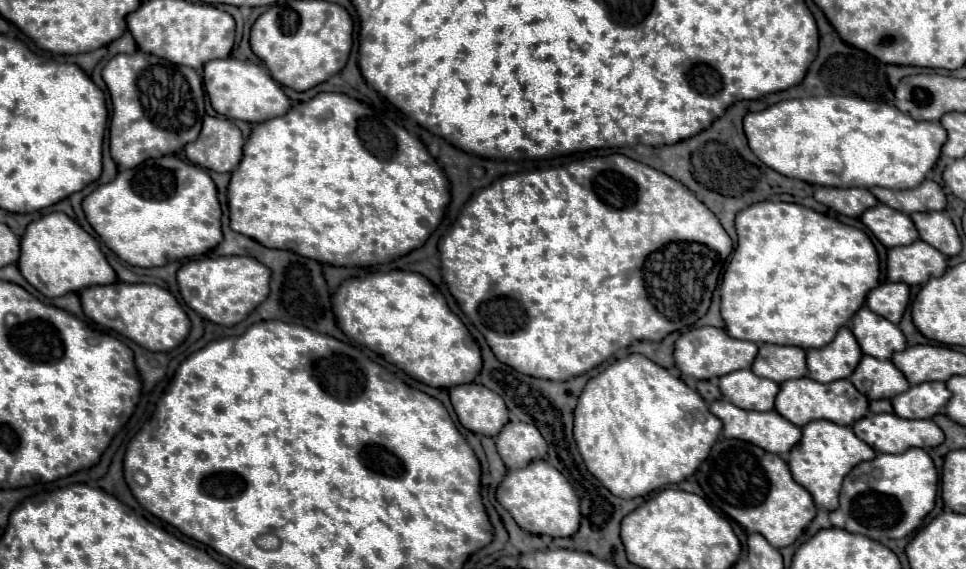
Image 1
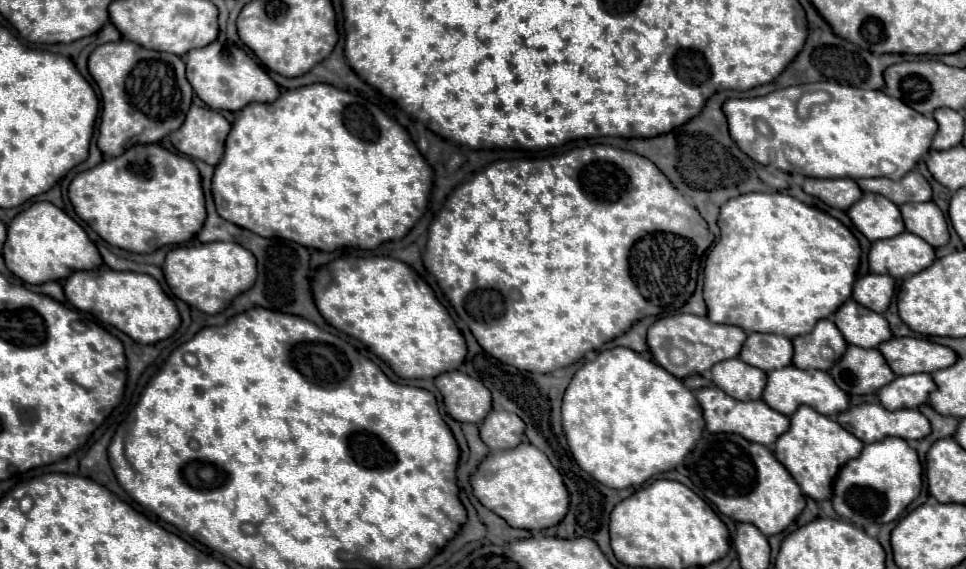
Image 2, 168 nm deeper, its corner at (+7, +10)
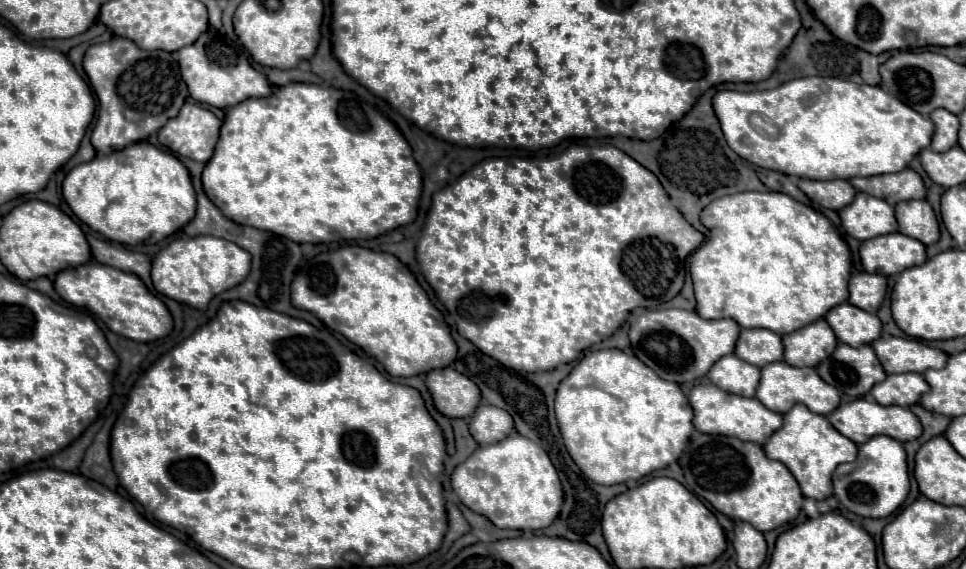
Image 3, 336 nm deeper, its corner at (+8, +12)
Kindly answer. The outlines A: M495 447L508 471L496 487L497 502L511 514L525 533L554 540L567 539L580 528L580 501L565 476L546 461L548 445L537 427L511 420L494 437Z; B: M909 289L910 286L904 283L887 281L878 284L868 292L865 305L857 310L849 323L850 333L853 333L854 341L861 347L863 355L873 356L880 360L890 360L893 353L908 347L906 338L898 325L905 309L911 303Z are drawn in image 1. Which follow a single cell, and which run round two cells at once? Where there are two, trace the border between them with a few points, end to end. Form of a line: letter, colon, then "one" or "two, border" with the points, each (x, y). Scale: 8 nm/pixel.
A: two, border (545, 459), (533, 458), (524, 466), (508, 470)
B: two, border (865, 304), (874, 313), (878, 313), (897, 325)

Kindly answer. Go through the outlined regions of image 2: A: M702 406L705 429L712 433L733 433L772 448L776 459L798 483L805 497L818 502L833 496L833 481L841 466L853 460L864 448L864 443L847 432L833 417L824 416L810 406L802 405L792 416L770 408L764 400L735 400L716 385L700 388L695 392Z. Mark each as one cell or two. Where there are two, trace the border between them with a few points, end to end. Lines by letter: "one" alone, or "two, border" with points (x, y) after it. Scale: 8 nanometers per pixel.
A: two, border (789, 416), (789, 427), (774, 442), (772, 447)

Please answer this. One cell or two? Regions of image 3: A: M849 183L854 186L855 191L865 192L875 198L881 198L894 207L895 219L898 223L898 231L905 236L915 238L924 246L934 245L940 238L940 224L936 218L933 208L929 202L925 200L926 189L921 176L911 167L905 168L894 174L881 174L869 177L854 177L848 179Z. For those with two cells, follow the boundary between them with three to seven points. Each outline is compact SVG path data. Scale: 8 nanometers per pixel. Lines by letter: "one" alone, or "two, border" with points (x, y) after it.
A: two, border (924, 199), (914, 198), (899, 201), (894, 207)

